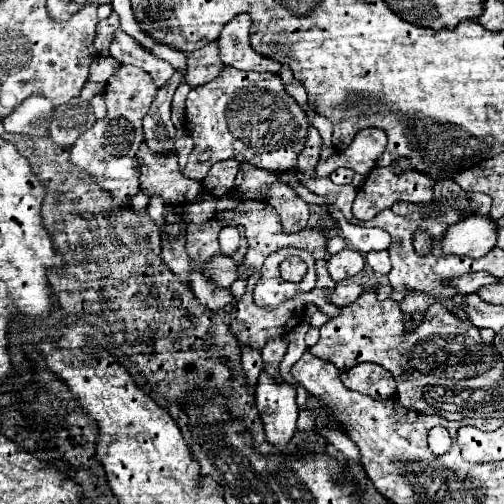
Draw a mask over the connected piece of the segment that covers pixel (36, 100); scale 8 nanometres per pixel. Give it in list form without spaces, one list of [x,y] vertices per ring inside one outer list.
[[[32,95],[20,103],[10,115],[4,117],[4,129],[20,135],[46,135],[48,117],[52,117],[52,105],[42,95]]]

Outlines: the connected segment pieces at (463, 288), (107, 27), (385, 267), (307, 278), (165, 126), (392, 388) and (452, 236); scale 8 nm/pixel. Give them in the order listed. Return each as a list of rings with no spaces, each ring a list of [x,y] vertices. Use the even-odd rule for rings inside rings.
[[[476,271],[476,273],[462,275],[462,277],[454,279],[454,281],[448,281],[446,285],[448,285],[450,289],[458,291],[460,295],[468,295],[468,293],[476,293],[482,285],[492,285],[492,283],[496,283],[496,281],[498,281],[498,279],[492,277],[490,273],[486,273],[486,271]]]
[[[112,11],[110,17],[106,21],[100,21],[98,27],[96,27],[96,39],[94,39],[94,47],[96,51],[102,55],[102,57],[108,57],[110,55],[110,43],[116,35],[116,31],[120,31],[120,21],[118,21],[118,15]]]
[[[386,250],[368,252],[366,261],[375,272],[383,275],[387,275],[392,267],[388,251]]]
[[[280,249],[280,251],[268,255],[268,259],[262,265],[262,275],[254,287],[254,303],[264,309],[276,309],[284,301],[292,299],[298,291],[310,291],[314,287],[314,283],[316,283],[316,271],[314,271],[312,255],[308,255],[308,251],[304,251],[304,249]],[[292,255],[300,257],[308,269],[306,275],[302,277],[302,281],[298,281],[298,283],[284,281],[278,271],[280,263]]]
[[[176,73],[168,85],[158,89],[158,95],[144,117],[144,141],[148,143],[148,149],[156,155],[170,155],[174,151],[174,139],[176,139],[176,127],[170,119],[172,109],[172,95],[176,87],[180,85],[180,73]]]
[[[358,363],[350,369],[342,369],[342,383],[348,389],[358,389],[376,401],[384,401],[396,393],[396,383],[390,371],[376,363]]]
[[[466,217],[456,225],[450,225],[440,239],[440,251],[444,255],[468,255],[482,257],[496,245],[496,225],[492,219]]]

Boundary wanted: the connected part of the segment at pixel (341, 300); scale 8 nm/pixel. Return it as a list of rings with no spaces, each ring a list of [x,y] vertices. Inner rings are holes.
[[[346,279],[346,281],[340,281],[330,297],[330,301],[336,305],[336,307],[346,307],[348,303],[354,303],[360,293],[364,291],[364,287],[360,287],[354,279]]]

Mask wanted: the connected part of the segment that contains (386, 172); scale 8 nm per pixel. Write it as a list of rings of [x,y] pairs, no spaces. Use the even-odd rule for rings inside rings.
[[[400,157],[396,159],[396,163],[388,165],[388,167],[374,167],[362,181],[362,185],[358,187],[358,195],[354,199],[354,207],[352,207],[352,213],[356,219],[360,221],[368,221],[368,219],[374,219],[380,211],[384,209],[390,209],[396,201],[406,201],[406,203],[416,203],[416,205],[424,205],[424,207],[432,207],[436,205],[434,201],[434,179],[428,177],[426,173],[420,173],[420,171],[414,171],[410,167],[410,161],[406,157]],[[400,167],[402,173],[396,175],[394,169]]]

